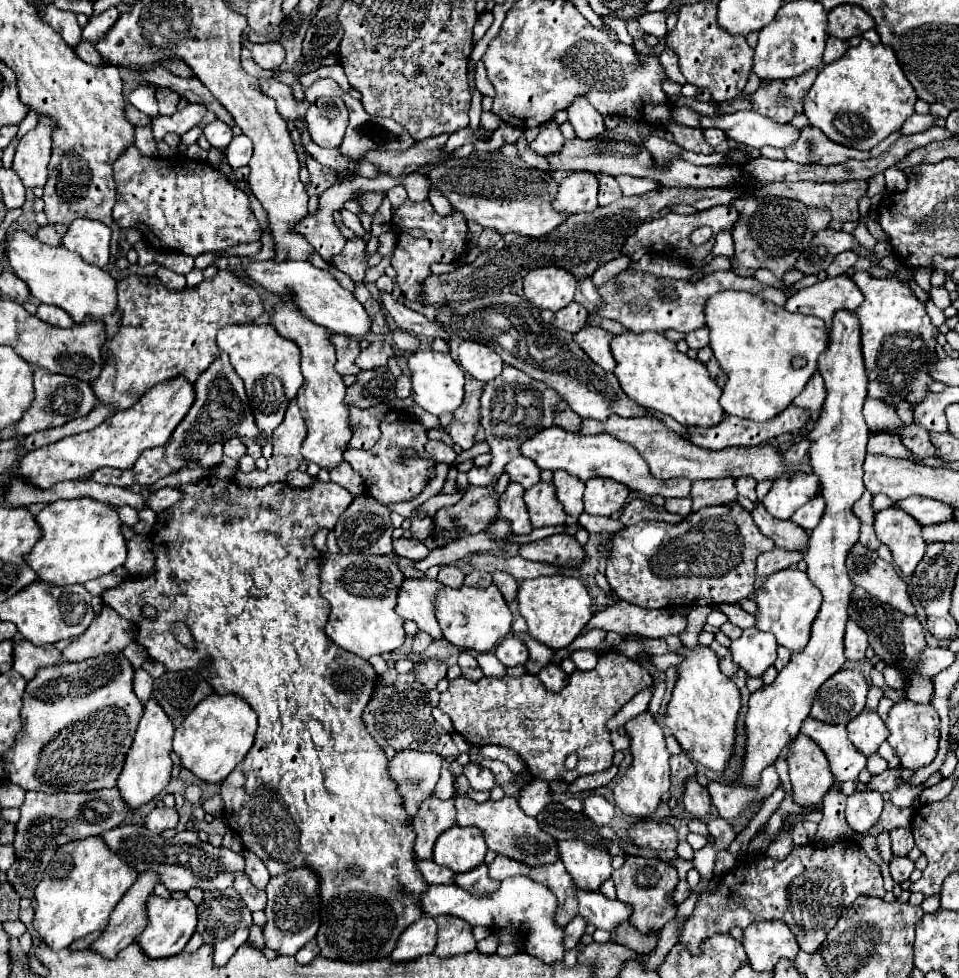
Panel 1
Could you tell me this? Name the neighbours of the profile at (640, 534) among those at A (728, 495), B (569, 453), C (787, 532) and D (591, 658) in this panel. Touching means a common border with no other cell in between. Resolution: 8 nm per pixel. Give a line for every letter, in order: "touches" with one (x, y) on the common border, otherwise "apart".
A: touches (714, 505)
B: apart
C: touches (760, 530)
D: apart

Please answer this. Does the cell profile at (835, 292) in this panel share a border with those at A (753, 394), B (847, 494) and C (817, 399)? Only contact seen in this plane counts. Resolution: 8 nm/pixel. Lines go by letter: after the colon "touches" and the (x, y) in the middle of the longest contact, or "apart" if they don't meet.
A: touches (808, 314)
B: touches (835, 315)
C: apart

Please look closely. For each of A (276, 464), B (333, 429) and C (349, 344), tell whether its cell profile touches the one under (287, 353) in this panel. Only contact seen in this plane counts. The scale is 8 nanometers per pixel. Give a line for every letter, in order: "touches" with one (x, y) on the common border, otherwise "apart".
A: touches (283, 417)
B: touches (297, 350)
C: apart

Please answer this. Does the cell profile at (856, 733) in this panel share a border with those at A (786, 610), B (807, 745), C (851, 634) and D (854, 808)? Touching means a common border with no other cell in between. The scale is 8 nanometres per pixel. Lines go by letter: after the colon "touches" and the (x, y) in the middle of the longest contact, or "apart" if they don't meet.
A: apart
B: apart
C: apart
D: apart

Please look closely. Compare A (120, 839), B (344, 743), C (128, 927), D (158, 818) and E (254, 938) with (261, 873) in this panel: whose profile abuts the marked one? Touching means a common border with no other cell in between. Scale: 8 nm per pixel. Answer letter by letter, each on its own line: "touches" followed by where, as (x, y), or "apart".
A: touches (244, 860)
B: touches (259, 858)
C: apart
D: apart
E: apart

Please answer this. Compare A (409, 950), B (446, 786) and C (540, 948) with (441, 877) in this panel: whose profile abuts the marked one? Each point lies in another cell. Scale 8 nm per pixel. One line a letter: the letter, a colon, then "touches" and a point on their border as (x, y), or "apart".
A: apart
B: apart
C: touches (440, 884)

